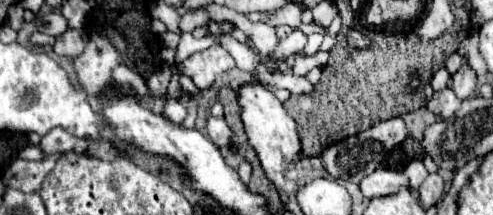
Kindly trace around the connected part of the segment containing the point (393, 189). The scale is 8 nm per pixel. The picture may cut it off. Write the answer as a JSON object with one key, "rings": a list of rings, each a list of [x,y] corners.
{"rings":[[[376,169],[360,183],[360,191],[368,199],[382,197],[382,195],[394,195],[402,187],[406,187],[408,191],[412,191],[414,197],[418,197],[418,191],[410,185],[410,181],[404,173],[396,173],[396,171],[388,171],[388,169]]]}

